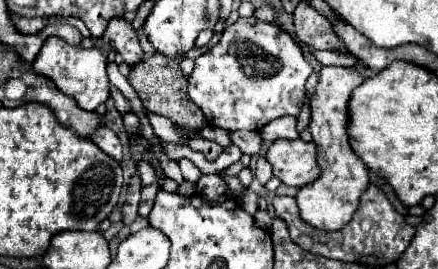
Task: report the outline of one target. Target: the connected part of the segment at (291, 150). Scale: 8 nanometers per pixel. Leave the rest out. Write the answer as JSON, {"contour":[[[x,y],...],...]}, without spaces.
{"contour":[[[278,139],[270,145],[266,159],[274,169],[274,177],[292,187],[304,187],[320,173],[316,165],[316,145],[312,145],[312,141]]]}

